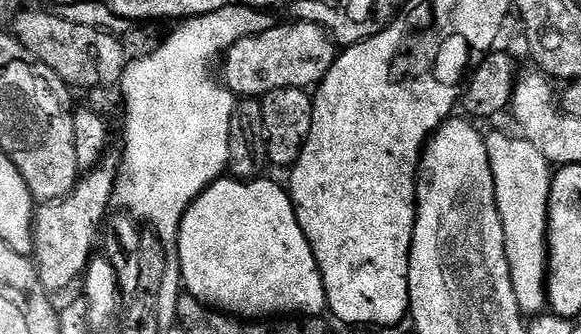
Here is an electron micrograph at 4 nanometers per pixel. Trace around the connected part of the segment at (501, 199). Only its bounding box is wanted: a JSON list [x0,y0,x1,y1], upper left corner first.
[486,133,552,315]

